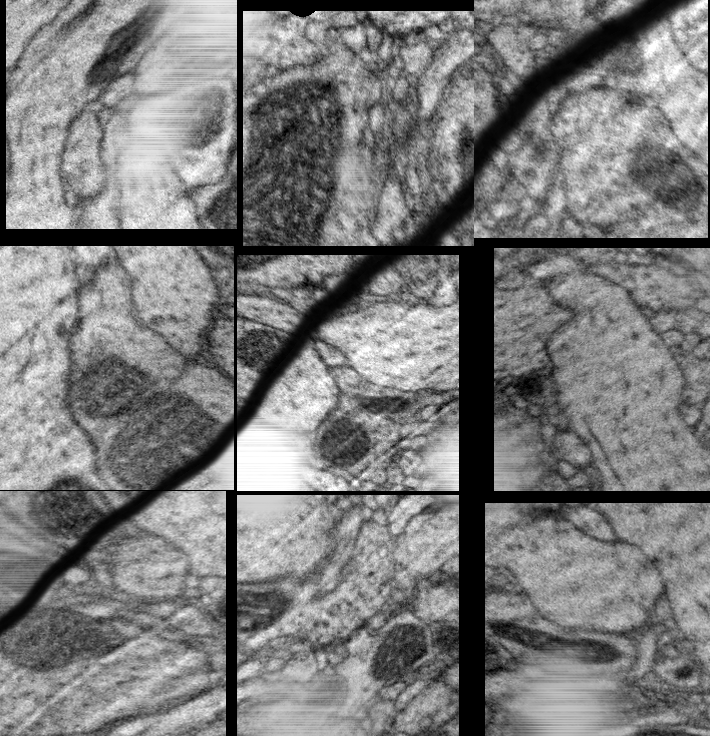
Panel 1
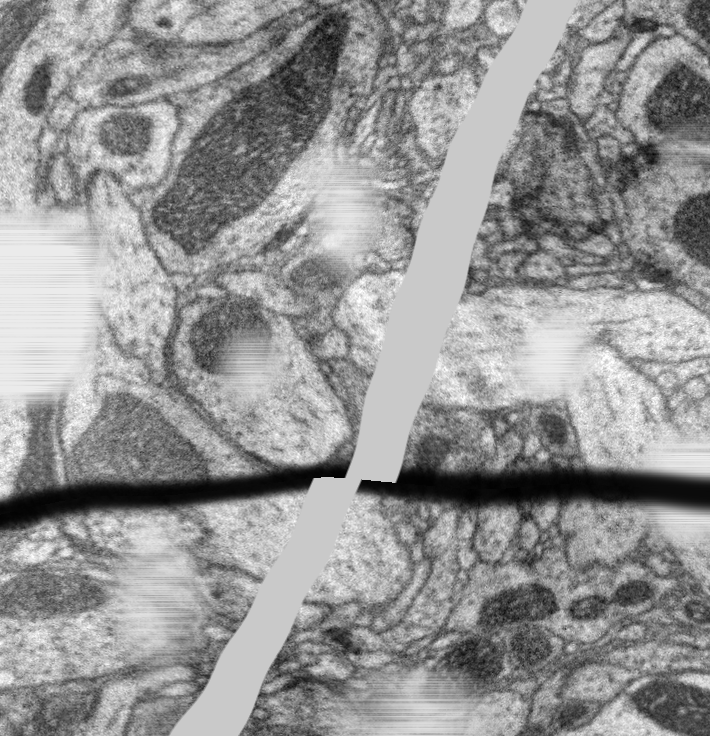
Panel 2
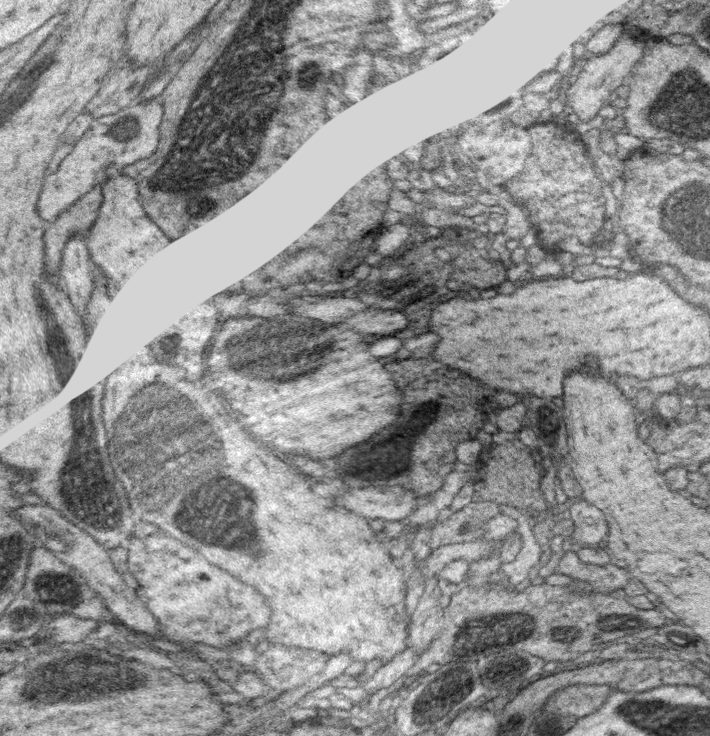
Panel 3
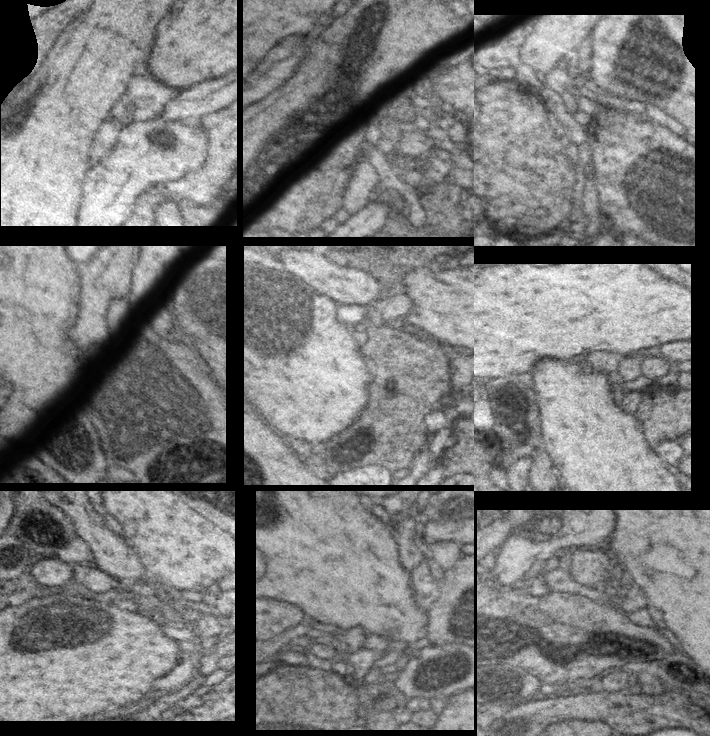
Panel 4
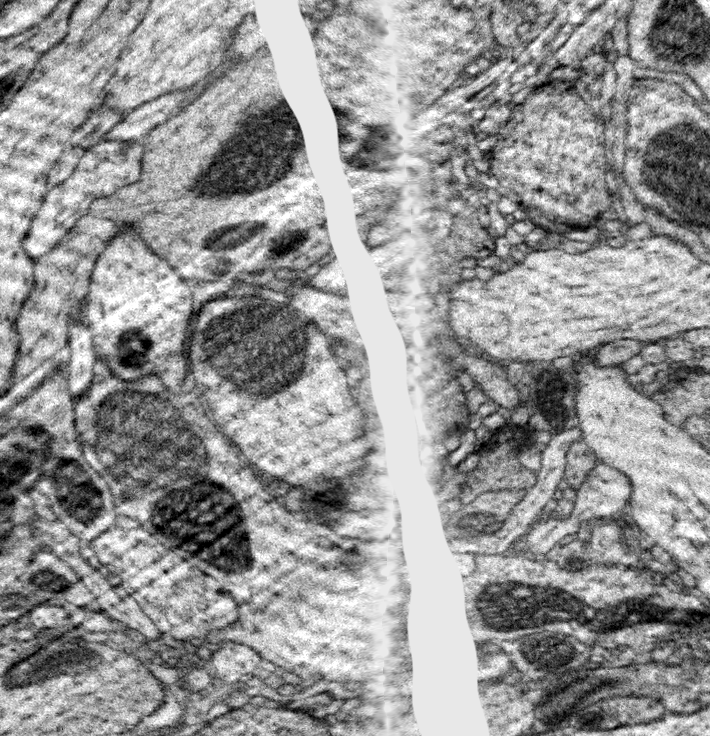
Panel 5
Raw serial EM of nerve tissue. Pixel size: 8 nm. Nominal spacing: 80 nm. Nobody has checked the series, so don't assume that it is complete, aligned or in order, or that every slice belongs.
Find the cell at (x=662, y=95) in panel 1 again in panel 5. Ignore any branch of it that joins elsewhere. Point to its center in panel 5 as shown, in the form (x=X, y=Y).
(x=684, y=22)

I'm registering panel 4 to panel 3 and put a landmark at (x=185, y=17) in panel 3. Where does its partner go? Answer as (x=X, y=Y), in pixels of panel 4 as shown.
(x=248, y=51)

